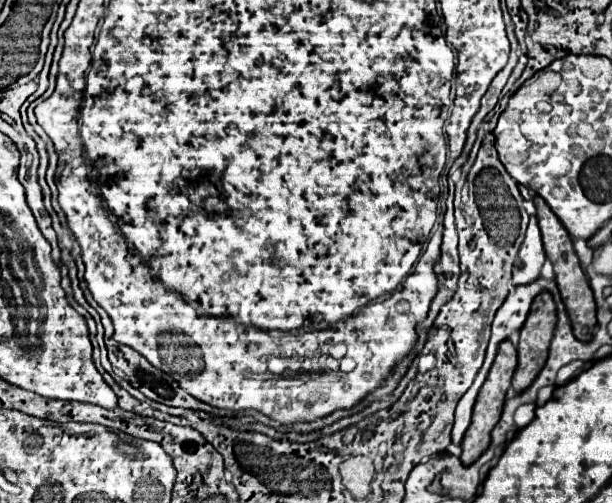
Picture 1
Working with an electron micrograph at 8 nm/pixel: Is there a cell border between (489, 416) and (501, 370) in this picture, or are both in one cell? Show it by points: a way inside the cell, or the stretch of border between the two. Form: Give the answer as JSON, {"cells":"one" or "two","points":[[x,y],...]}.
{"cells":"one","points":[[493,393]]}

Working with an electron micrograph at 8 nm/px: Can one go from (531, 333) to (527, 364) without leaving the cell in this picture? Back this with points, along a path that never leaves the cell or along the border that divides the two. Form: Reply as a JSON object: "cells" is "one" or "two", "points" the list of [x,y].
{"cells":"one","points":[[529,355]]}

